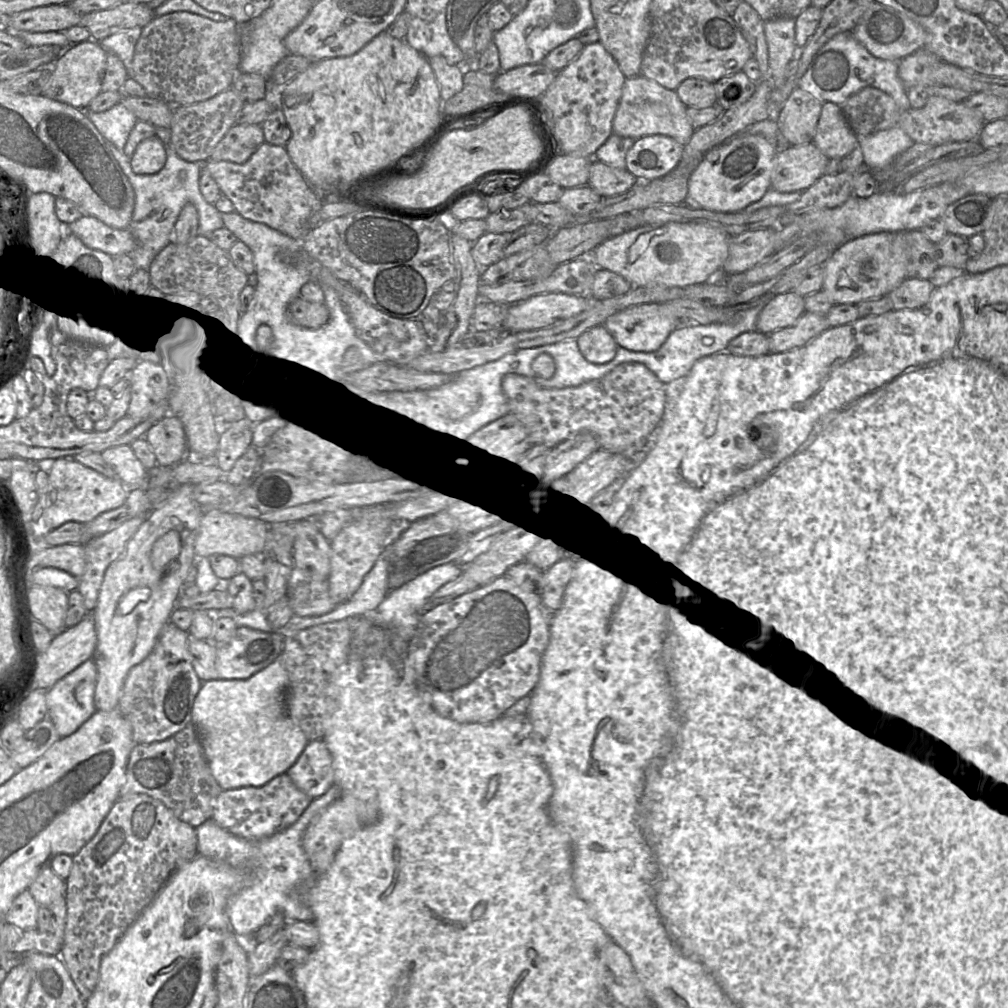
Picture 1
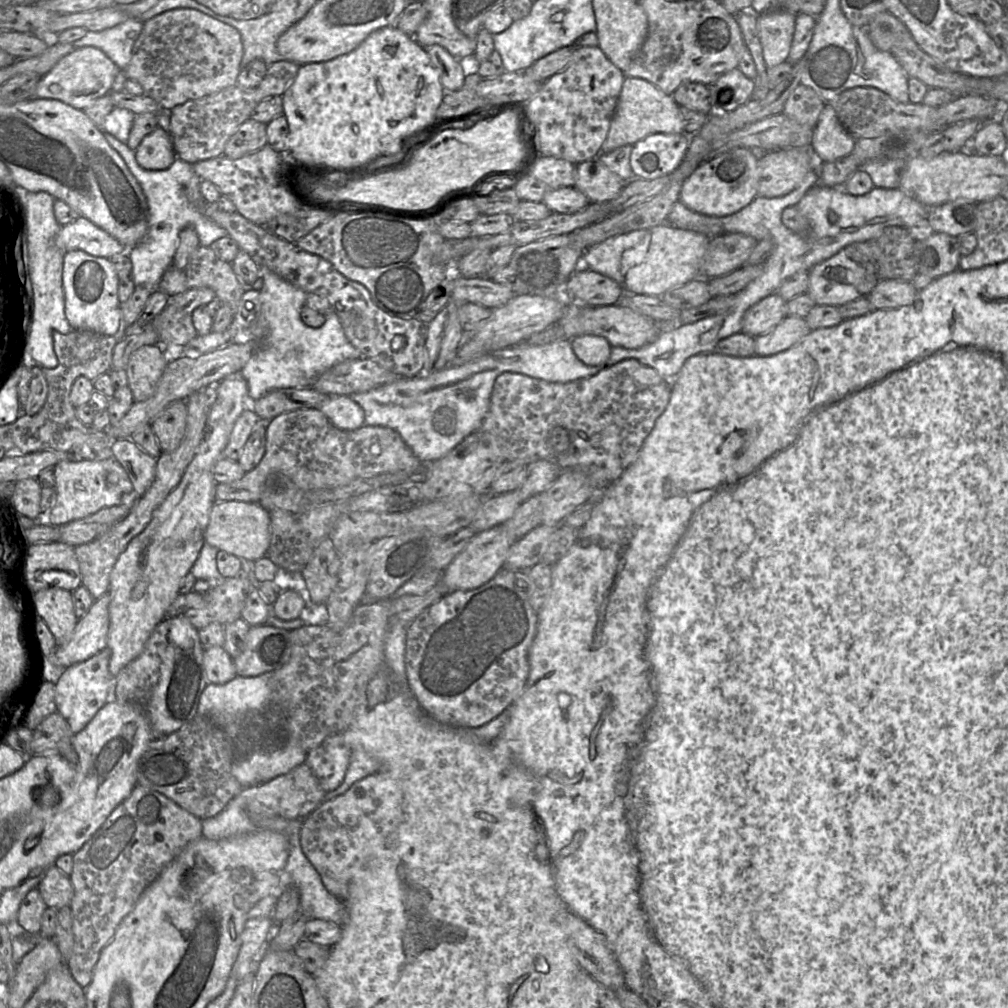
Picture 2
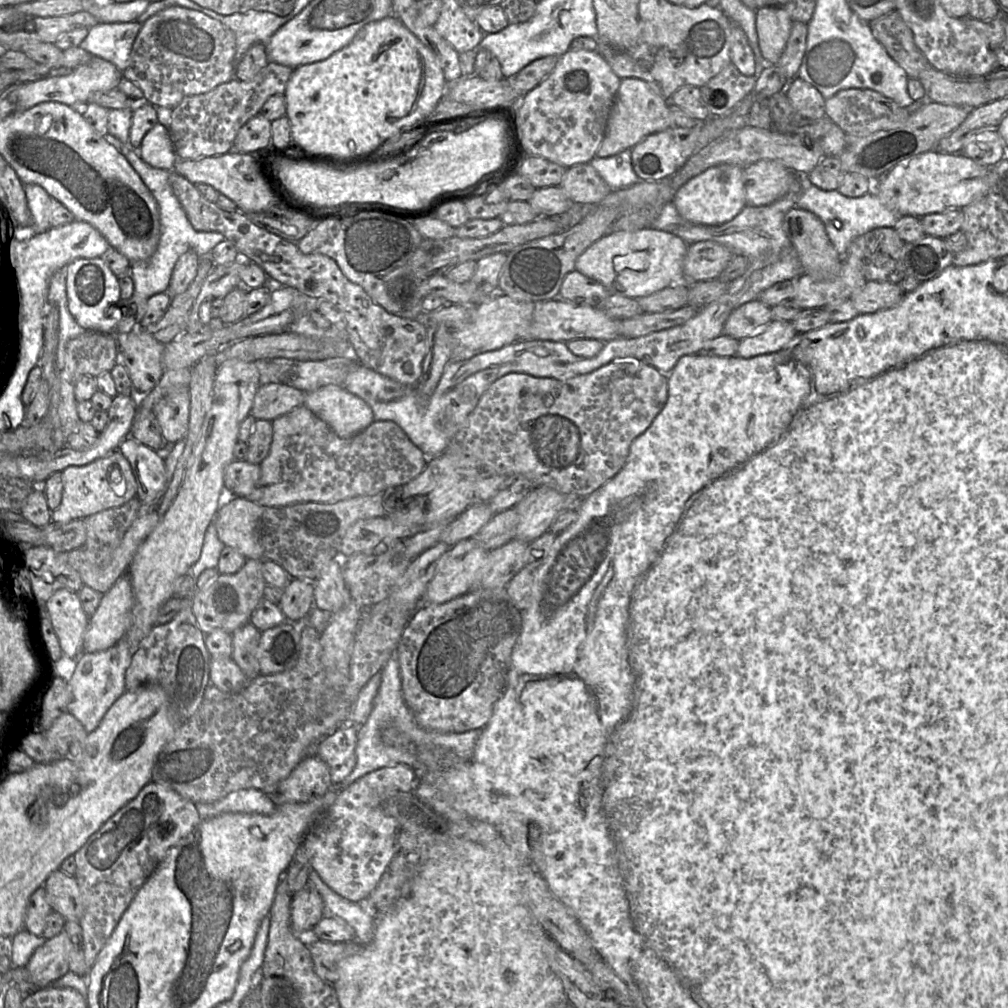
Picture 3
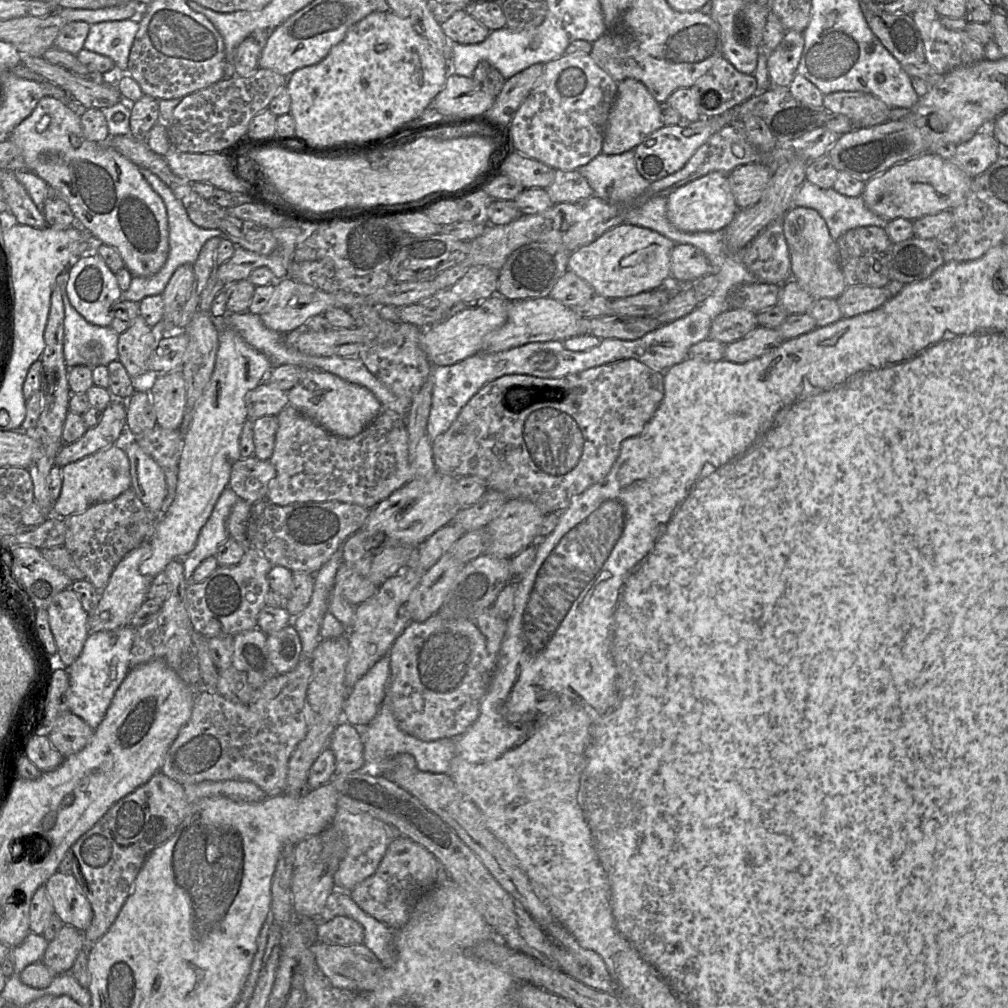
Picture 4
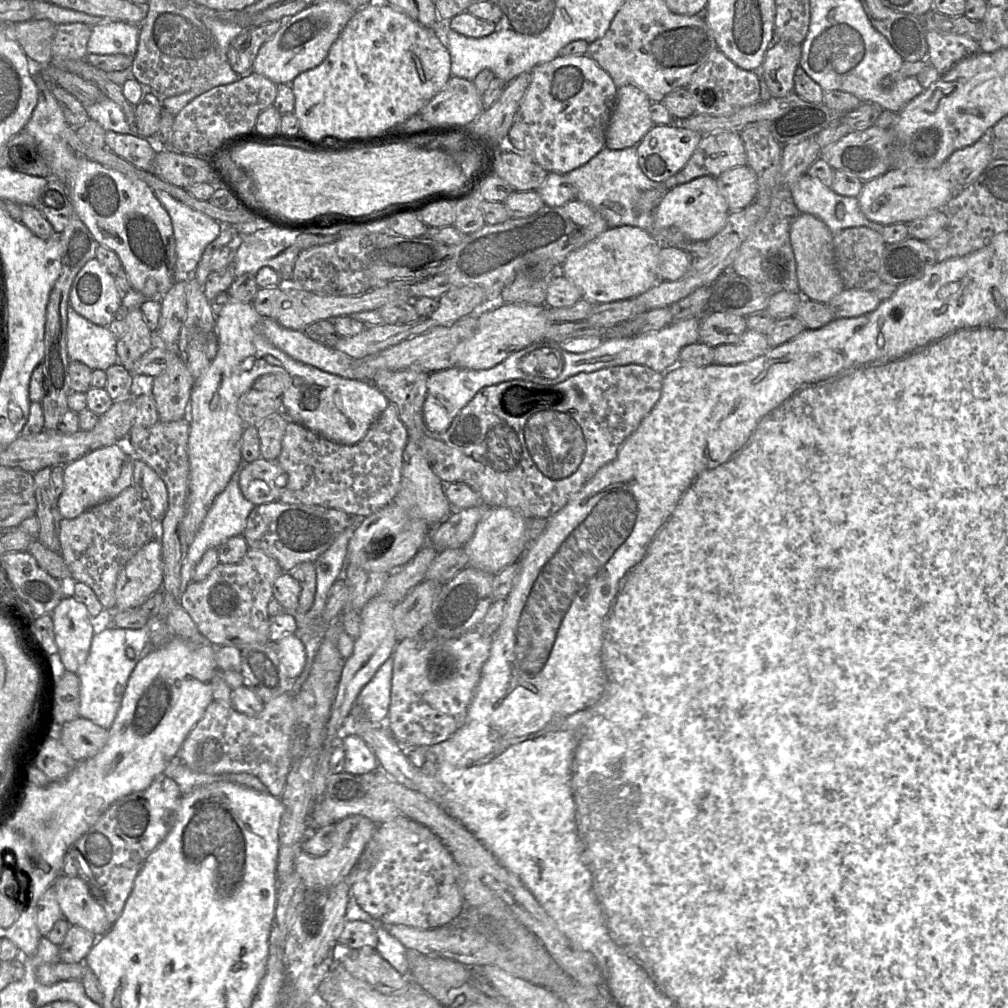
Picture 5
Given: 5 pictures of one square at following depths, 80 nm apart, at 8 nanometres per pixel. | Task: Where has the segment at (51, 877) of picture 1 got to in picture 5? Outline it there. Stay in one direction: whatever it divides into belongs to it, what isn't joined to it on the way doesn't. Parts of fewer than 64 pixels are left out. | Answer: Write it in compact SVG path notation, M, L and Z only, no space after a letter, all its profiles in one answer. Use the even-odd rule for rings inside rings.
M60 875L53 886L63 919L70 925L85 928L97 937L110 930L113 924L82 879Z

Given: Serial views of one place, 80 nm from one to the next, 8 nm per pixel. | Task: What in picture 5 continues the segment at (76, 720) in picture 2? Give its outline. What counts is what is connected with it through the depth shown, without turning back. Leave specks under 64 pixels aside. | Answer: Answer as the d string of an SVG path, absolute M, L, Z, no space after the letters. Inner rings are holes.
M110 626L95 634L89 656L76 673L80 679L79 716L109 730L121 706L132 671L150 651L148 627L134 630Z

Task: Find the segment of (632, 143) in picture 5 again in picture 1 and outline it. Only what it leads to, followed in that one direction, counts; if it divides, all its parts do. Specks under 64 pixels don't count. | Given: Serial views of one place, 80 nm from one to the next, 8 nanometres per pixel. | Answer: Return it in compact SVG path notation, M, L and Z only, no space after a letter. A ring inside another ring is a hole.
M638 75L626 78L622 96L613 120L613 134L638 139L647 135L664 135L685 146L694 129L686 114L686 106L673 90L666 89L654 80Z

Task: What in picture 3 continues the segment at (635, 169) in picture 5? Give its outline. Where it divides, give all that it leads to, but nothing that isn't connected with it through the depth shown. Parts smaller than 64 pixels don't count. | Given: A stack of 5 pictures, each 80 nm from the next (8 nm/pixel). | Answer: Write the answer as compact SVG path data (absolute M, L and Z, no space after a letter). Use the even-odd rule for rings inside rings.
M626 149L609 157L594 157L589 163L612 190L619 190L639 181L632 167L631 154L631 149Z

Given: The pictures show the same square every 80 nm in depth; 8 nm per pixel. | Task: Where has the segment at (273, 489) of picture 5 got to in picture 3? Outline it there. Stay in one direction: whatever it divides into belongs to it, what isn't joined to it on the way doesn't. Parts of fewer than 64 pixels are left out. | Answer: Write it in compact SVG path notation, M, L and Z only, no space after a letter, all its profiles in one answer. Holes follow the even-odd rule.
M233 460L224 471L225 491L236 497L246 497L254 489L259 477L260 465Z

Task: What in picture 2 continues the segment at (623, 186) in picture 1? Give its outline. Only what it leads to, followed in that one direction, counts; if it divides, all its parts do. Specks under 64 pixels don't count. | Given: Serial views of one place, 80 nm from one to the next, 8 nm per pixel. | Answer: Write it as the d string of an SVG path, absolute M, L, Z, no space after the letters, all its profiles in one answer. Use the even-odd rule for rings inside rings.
M597 158L576 165L574 187L580 190L590 203L611 201L619 195L625 183Z

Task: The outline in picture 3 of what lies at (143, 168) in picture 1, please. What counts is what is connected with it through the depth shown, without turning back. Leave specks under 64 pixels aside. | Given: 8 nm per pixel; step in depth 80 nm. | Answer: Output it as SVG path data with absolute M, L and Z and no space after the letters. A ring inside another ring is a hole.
M159 122L144 136L138 153L148 165L165 170L173 170L178 160L169 129Z

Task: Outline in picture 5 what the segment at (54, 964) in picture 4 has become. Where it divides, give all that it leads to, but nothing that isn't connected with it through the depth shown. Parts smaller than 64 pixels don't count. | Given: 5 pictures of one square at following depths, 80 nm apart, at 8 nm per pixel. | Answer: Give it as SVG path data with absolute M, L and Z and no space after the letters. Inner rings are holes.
M70 925L63 943L59 946L59 962L84 963L97 938L85 928Z

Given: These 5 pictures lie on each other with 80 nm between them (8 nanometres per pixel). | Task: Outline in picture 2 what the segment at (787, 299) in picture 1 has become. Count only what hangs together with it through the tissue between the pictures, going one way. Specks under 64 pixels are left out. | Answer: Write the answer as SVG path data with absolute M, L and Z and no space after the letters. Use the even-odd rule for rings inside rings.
M776 292L750 307L744 314L742 333L757 337L787 317L787 302Z

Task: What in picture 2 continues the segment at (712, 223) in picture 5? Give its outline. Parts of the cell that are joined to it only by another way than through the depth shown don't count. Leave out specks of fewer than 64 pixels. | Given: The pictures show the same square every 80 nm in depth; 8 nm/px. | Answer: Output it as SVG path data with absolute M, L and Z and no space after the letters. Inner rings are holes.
M737 147L707 159L683 183L679 200L694 212L710 217L726 217L740 211L758 196L758 159L759 154L745 147Z

